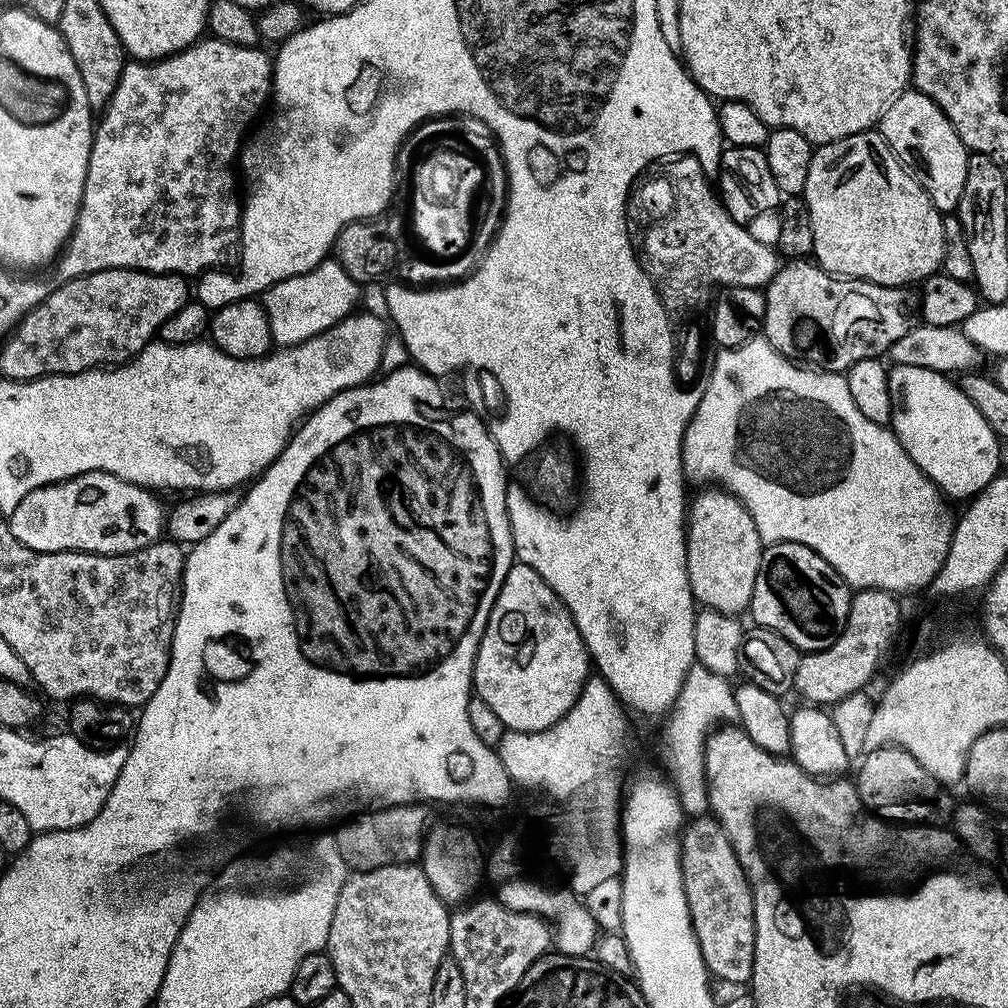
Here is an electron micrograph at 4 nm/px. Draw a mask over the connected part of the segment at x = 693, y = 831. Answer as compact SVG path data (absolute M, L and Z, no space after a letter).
M711 815L687 821L682 832L680 865L684 871L686 902L692 925L708 963L709 973L728 984L747 985L754 966L754 902L744 867L730 846L724 827Z

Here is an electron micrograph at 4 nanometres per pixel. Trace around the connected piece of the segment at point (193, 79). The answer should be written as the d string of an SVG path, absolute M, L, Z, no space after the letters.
M201 38L196 43L183 48L182 51L177 52L175 56L165 56L162 60L157 60L152 63L148 62L128 62L124 65L124 72L120 75L118 86L114 90L112 97L106 101L108 108L104 112L104 117L99 117L98 123L94 128L94 135L92 137L92 153L88 159L88 173L86 174L86 182L84 183L84 197L80 199L80 215L76 217L76 226L72 230L70 239L66 244L66 251L55 261L57 281L63 282L66 280L73 280L76 276L87 276L89 272L100 272L104 268L141 268L144 272L179 272L181 274L199 274L205 270L216 270L224 264L227 260L235 261L238 256L238 229L242 219L242 200L241 197L236 197L236 184L232 181L232 163L237 163L238 153L241 151L242 143L240 139L244 136L244 131L252 124L252 119L259 114L264 108L264 103L269 103L270 93L272 90L272 66L273 61L264 52L259 52L259 47L245 46L242 44L228 44L225 40L217 40L215 38Z

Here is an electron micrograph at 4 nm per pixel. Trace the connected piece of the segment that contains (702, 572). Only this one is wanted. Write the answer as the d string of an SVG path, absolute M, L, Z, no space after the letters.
M708 486L696 497L691 497L690 507L686 512L686 570L690 578L690 590L697 605L713 608L722 614L744 614L749 611L754 582L758 582L758 566L762 562L765 545L758 534L758 526L754 526L754 518L750 510L733 492L723 486Z

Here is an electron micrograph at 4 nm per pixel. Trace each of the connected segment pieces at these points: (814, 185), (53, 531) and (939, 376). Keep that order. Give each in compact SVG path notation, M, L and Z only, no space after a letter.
M879 131L855 132L852 136L843 136L841 140L831 140L828 144L819 145L813 151L812 161L806 174L802 199L808 205L810 222L812 223L812 252L815 263L826 272L833 273L841 278L854 280L868 280L871 284L881 284L887 288L899 289L900 284L908 284L911 280L919 281L921 278L931 276L944 262L944 249L946 237L944 235L944 216L932 204L920 181L897 160Z
M82 472L68 480L30 490L7 517L10 530L18 542L39 552L97 552L117 556L133 552L161 539L166 528L166 508L160 505L155 491L131 484L109 472Z
M898 364L888 369L892 418L890 427L910 458L953 501L976 496L1001 471L1000 444L986 418L966 398L959 383L932 368Z

